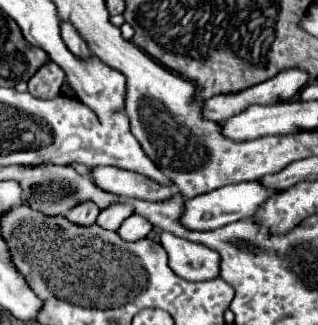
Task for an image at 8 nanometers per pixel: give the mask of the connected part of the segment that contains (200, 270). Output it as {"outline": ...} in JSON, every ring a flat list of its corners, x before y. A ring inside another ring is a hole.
{"outline":[[162,233,170,269,186,281,208,281,220,275,220,255,206,245,192,243,172,233]]}

